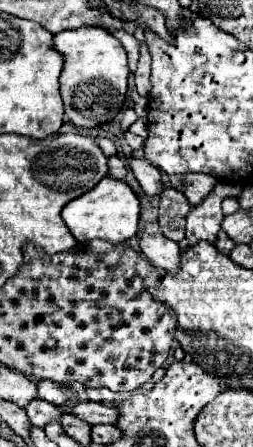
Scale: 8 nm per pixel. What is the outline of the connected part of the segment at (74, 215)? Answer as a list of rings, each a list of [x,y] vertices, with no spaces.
[[[104,176],[100,184],[96,184],[90,192],[82,194],[80,198],[72,200],[62,210],[62,220],[66,222],[68,230],[74,234],[78,242],[90,242],[90,240],[106,240],[112,244],[120,244],[124,240],[130,240],[138,232],[140,222],[140,202],[132,188],[124,180],[116,180],[112,176]]]

